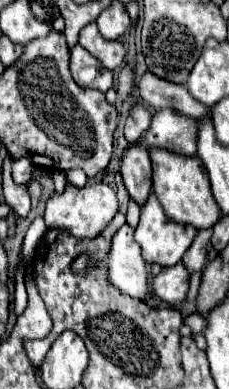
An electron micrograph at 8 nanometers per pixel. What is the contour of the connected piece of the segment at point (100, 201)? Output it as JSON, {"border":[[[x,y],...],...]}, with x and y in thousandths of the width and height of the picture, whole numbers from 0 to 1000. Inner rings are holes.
{"border":[[[380,470],[354,486],[336,486],[319,476],[293,476],[284,496],[266,496],[266,501],[240,496],[205,517],[205,537],[197,542],[205,542],[197,573],[205,573],[214,589],[275,584],[319,609],[415,614],[485,573],[485,563],[520,542],[520,527],[511,527],[511,501],[502,501],[502,491],[476,476],[459,476],[459,470]]]}

